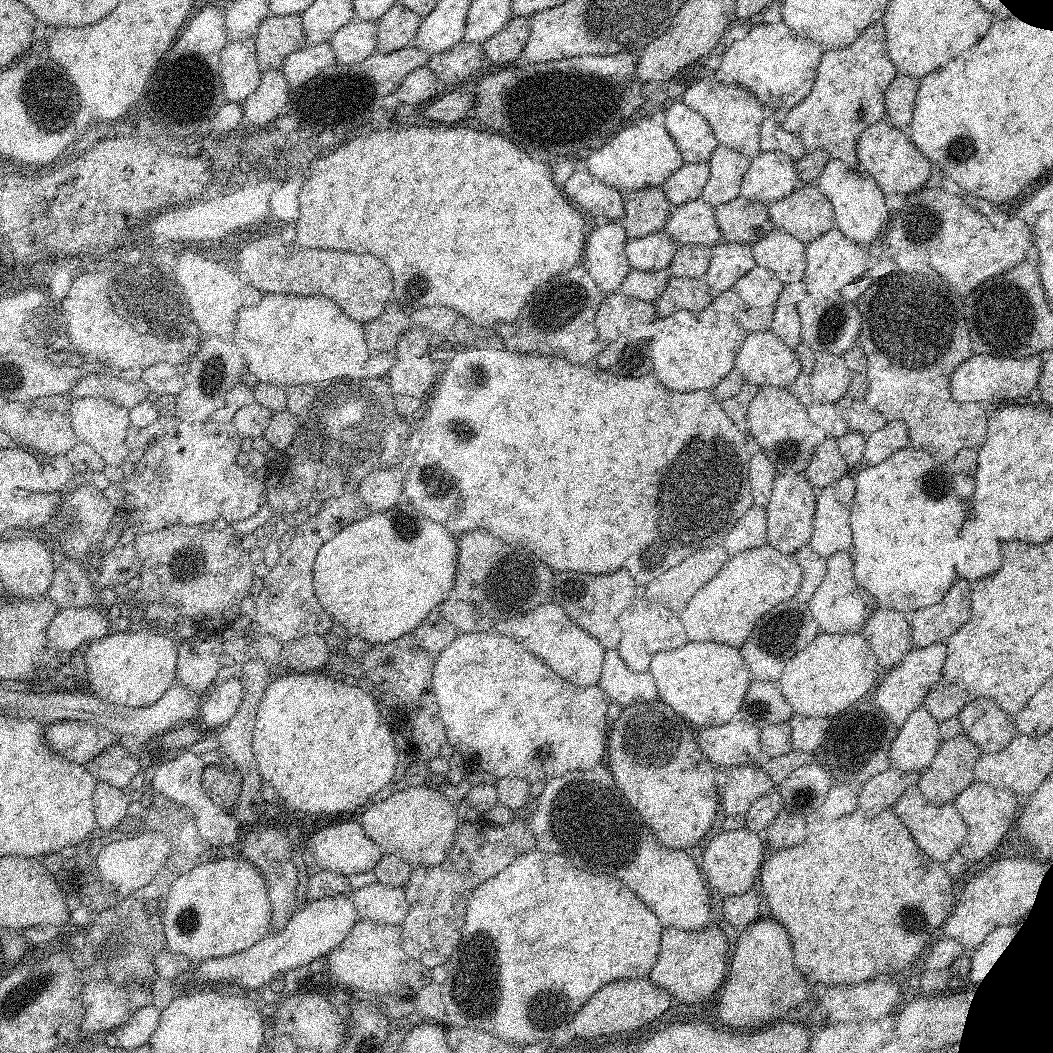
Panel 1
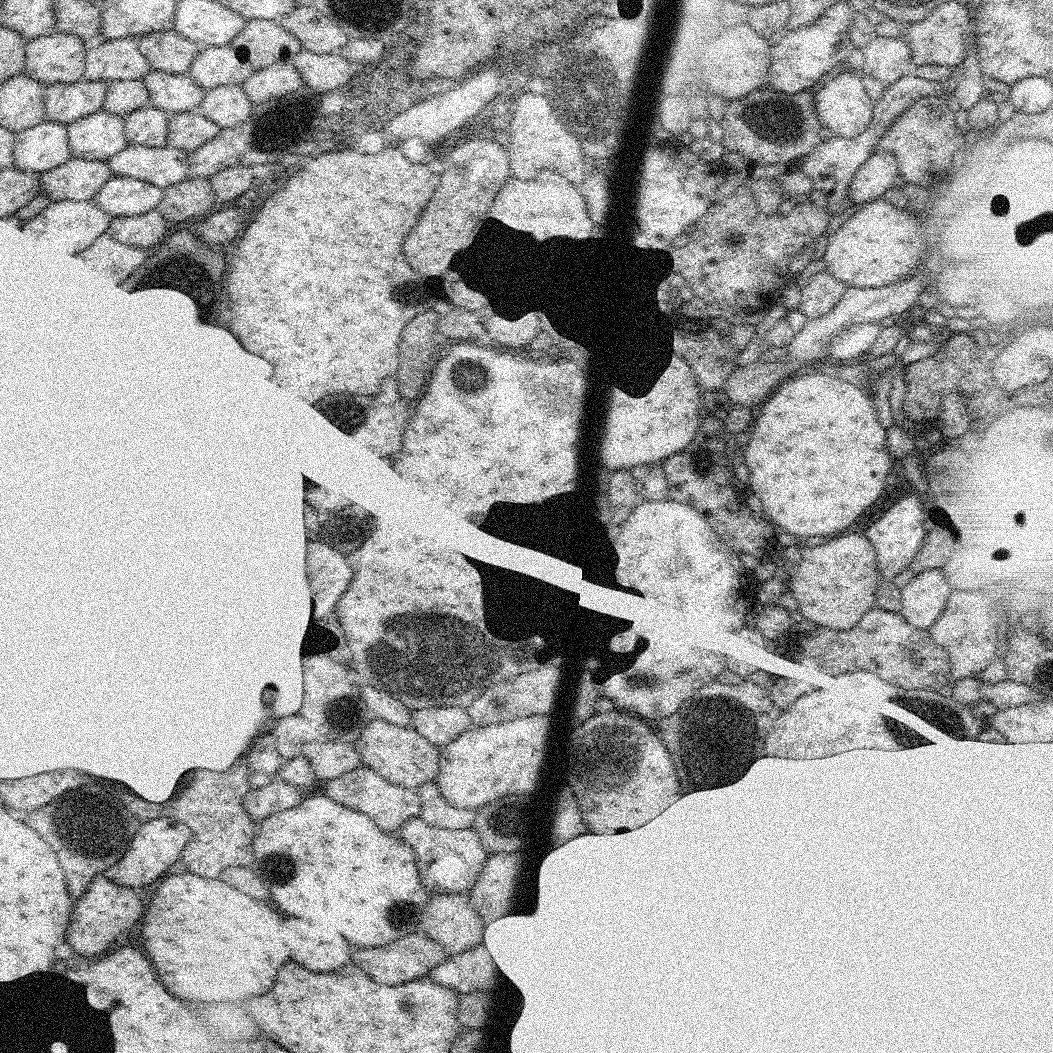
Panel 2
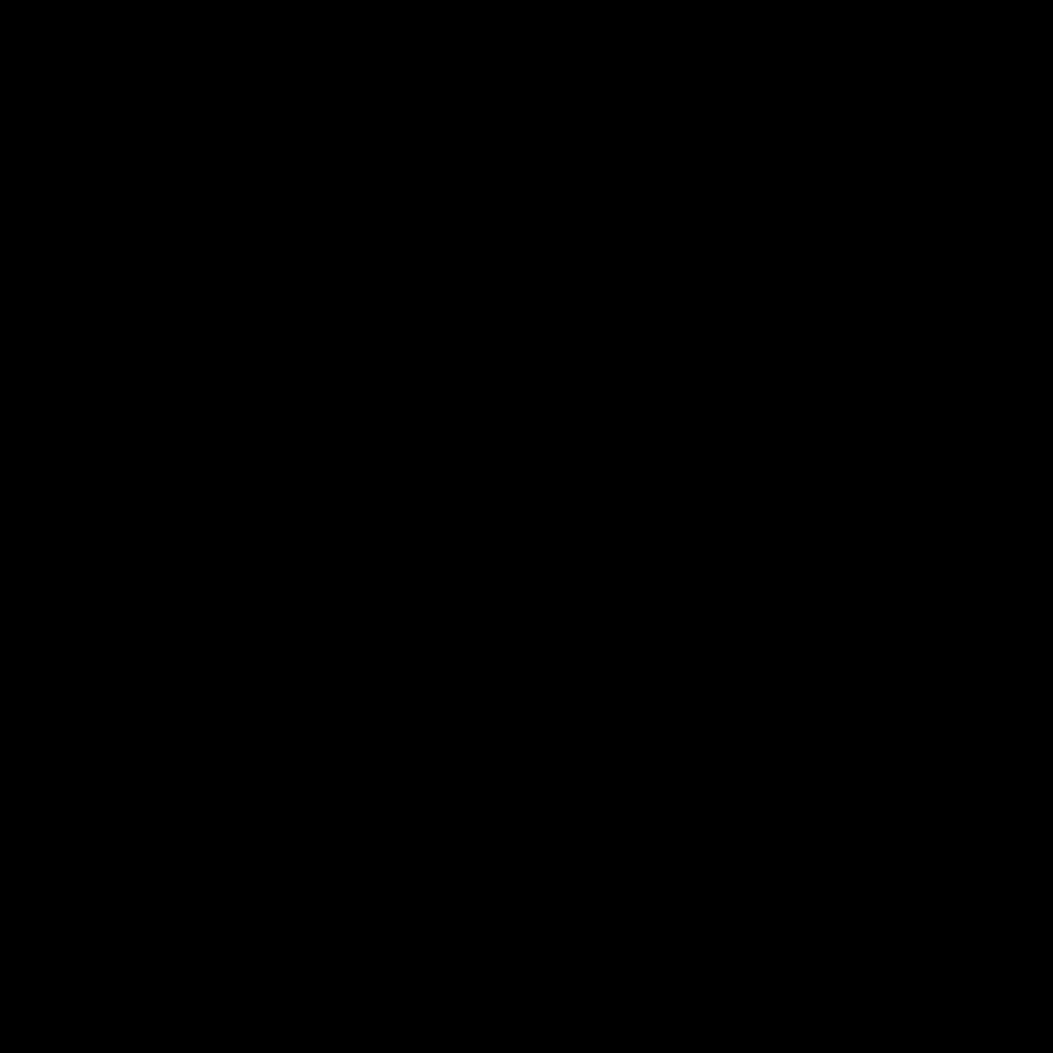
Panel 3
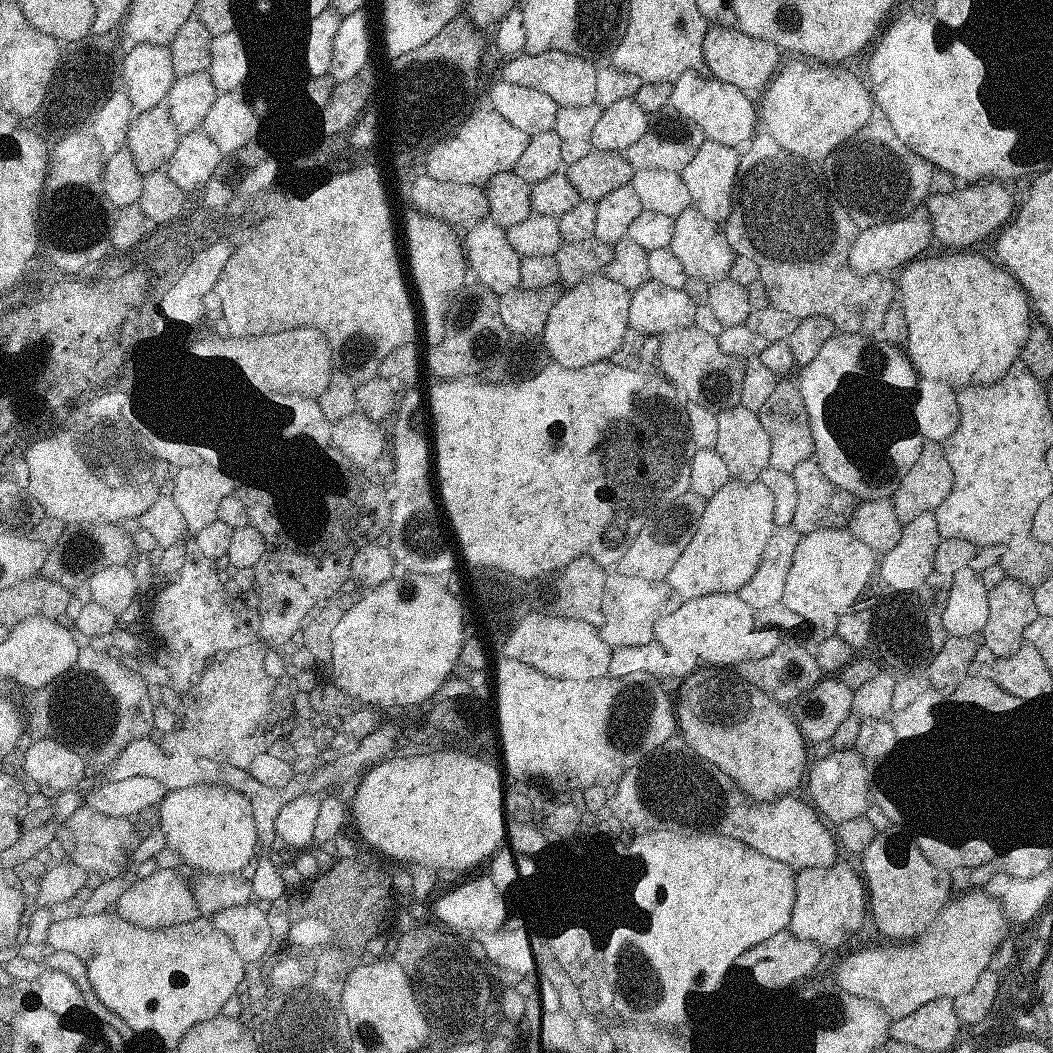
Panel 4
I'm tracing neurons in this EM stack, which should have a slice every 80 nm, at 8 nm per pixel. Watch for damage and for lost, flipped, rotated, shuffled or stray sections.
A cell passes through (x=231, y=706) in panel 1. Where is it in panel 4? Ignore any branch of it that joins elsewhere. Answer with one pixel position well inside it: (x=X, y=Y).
(x=296, y=824)

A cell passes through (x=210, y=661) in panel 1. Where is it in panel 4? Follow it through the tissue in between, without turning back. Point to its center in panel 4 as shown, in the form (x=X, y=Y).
(x=271, y=771)

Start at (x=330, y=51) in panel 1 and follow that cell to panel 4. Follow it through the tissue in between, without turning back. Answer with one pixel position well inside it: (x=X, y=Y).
(x=197, y=158)

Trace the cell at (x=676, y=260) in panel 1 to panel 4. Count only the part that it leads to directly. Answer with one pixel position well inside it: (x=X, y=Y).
(x=578, y=225)

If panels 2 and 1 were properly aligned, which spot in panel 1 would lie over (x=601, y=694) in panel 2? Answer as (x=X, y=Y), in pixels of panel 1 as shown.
(x=608, y=707)

